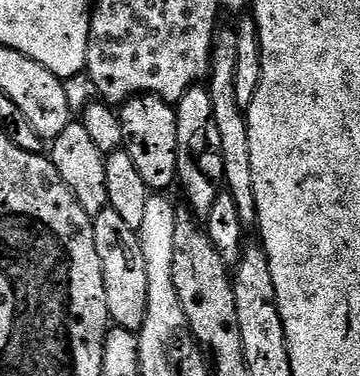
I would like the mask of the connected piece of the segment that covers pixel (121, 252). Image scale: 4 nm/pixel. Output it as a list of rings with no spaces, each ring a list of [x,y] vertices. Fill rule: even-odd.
[[[109,207],[100,211],[93,220],[93,239],[97,239],[97,255],[101,259],[109,315],[118,328],[138,334],[144,328],[149,307],[148,268],[138,232]]]

